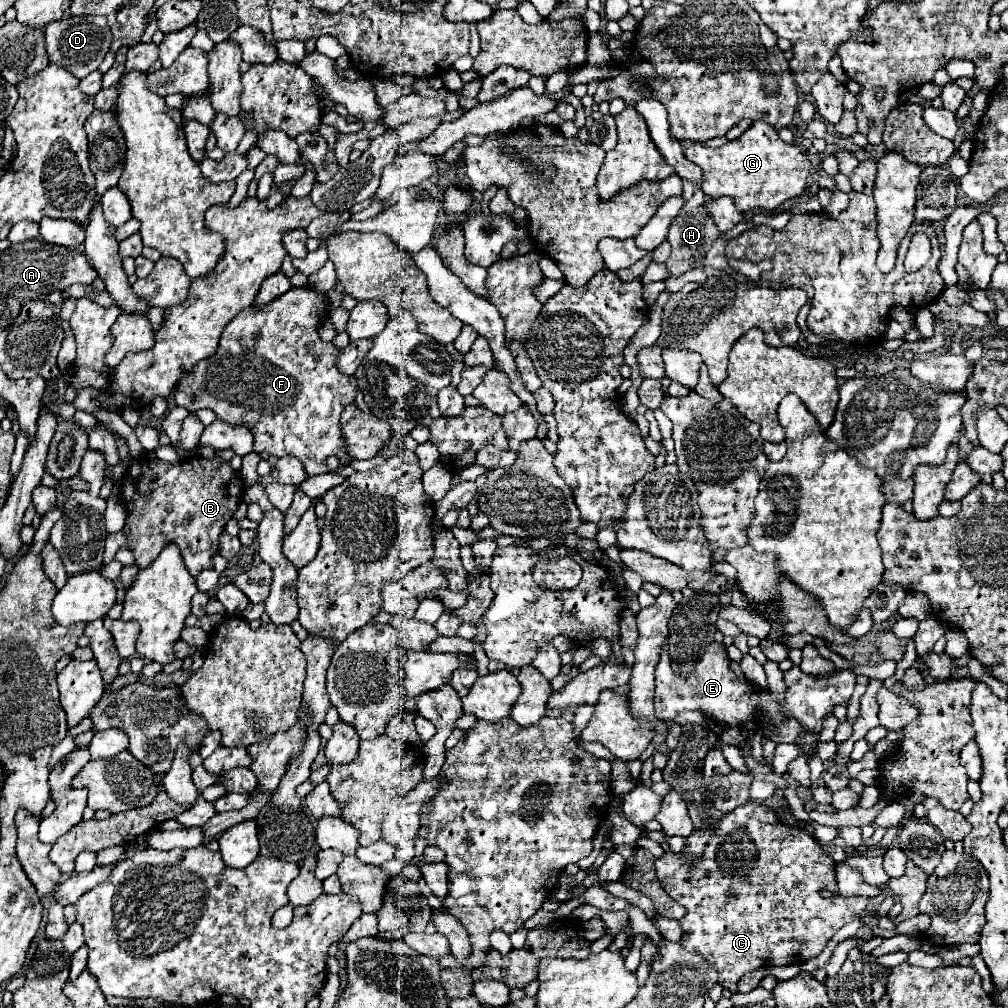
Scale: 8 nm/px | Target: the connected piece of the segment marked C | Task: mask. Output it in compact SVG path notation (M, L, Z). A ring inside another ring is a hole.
M749 802L729 814L731 816L723 816L699 858L668 851L655 860L655 870L663 890L687 908L685 918L679 920L685 932L679 944L705 956L705 960L719 970L719 984L735 992L739 978L755 968L803 964L819 956L841 926L869 912L869 898L843 898L839 894L823 898L819 894L821 888L837 892L833 858L823 852L821 844L813 840L805 828L783 824L767 804ZM727 890L735 892L735 898L727 898Z

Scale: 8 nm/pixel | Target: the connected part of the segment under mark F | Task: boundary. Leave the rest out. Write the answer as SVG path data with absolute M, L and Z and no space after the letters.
M309 286L291 288L263 310L247 308L239 312L223 330L219 352L205 358L197 364L197 368L185 372L185 376L177 382L175 404L187 408L189 412L209 408L223 422L247 426L255 436L257 454L269 452L277 458L287 454L297 456L303 462L307 476L329 472L325 468L325 460L329 456L337 456L341 466L349 466L353 456L347 454L339 418L345 406L355 402L357 378L345 376L337 370L335 362L341 350L333 342L323 342L319 338L317 326L325 314L325 296Z

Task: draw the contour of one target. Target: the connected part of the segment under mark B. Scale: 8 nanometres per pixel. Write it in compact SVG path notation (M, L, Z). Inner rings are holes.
M145 454L133 458L121 482L121 500L127 510L125 526L117 534L107 534L103 564L115 560L119 548L127 544L137 560L137 566L145 568L159 556L165 544L177 542L187 570L193 578L197 578L201 570L213 568L213 556L219 554L221 546L219 536L233 518L243 492L245 484L241 474L219 456L213 460L191 456L187 460L179 460L177 464L149 460Z

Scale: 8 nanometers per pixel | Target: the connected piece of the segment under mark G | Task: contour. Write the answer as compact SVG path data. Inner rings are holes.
M761 120L753 122L747 132L721 148L709 148L695 142L685 150L685 156L703 170L703 192L709 198L733 198L737 210L741 212L773 212L785 200L801 196L811 174L811 162L807 154L803 154L795 144L783 142L777 136L777 130Z

